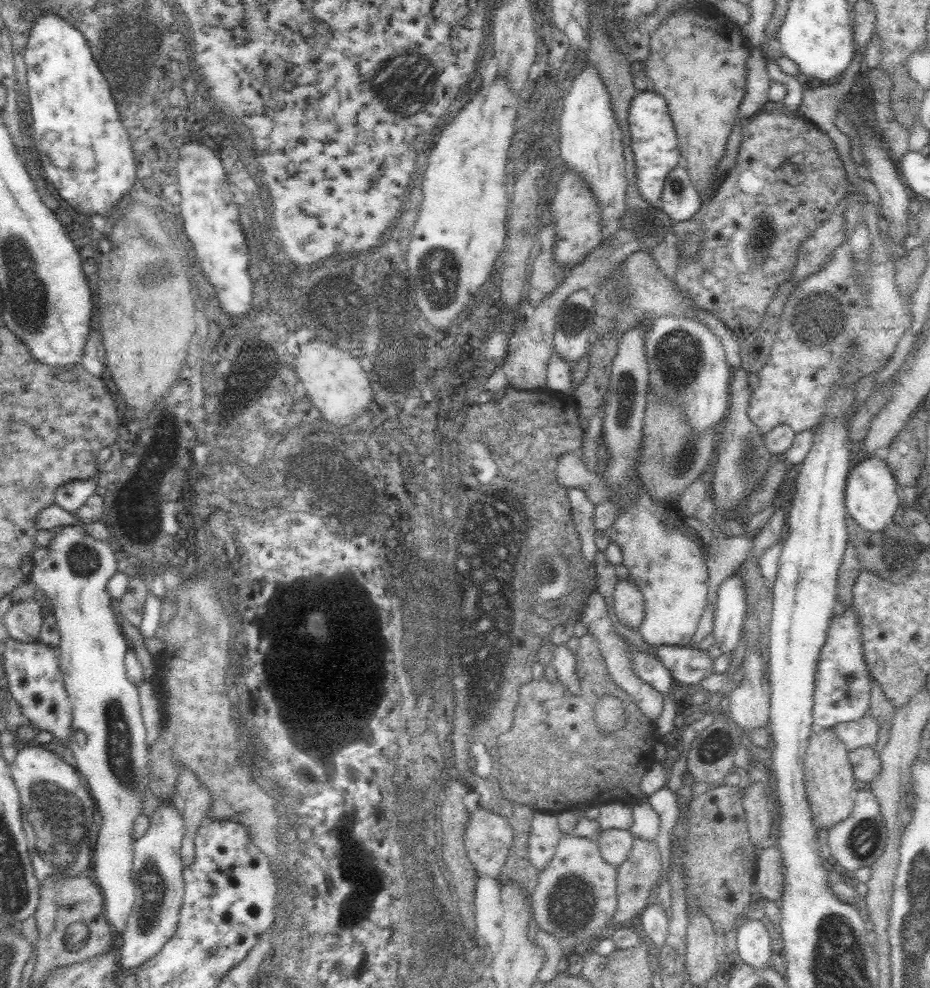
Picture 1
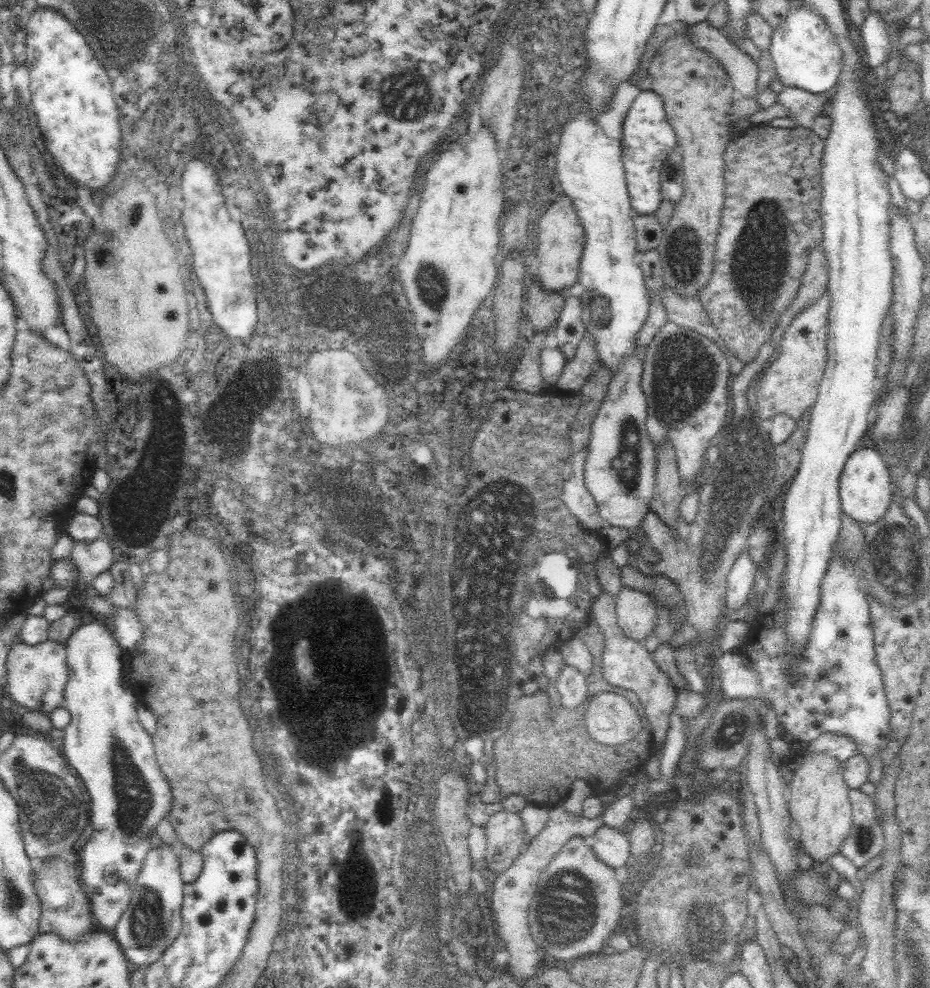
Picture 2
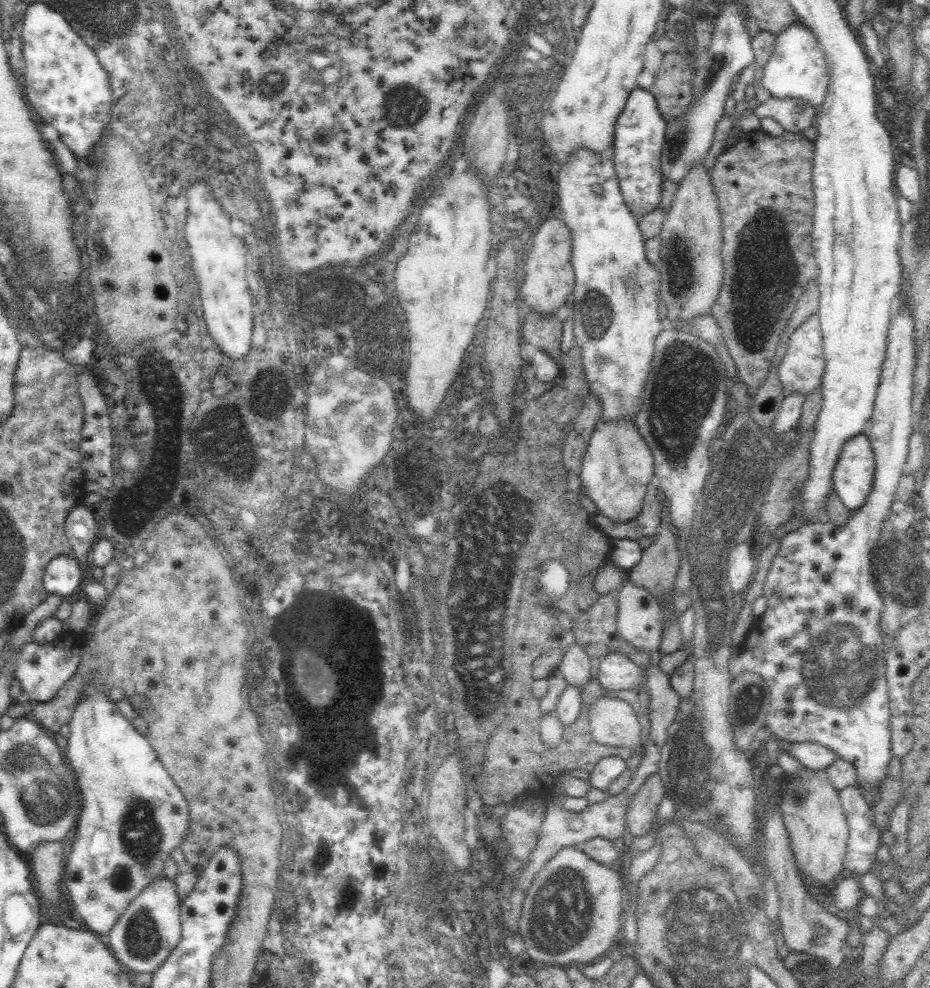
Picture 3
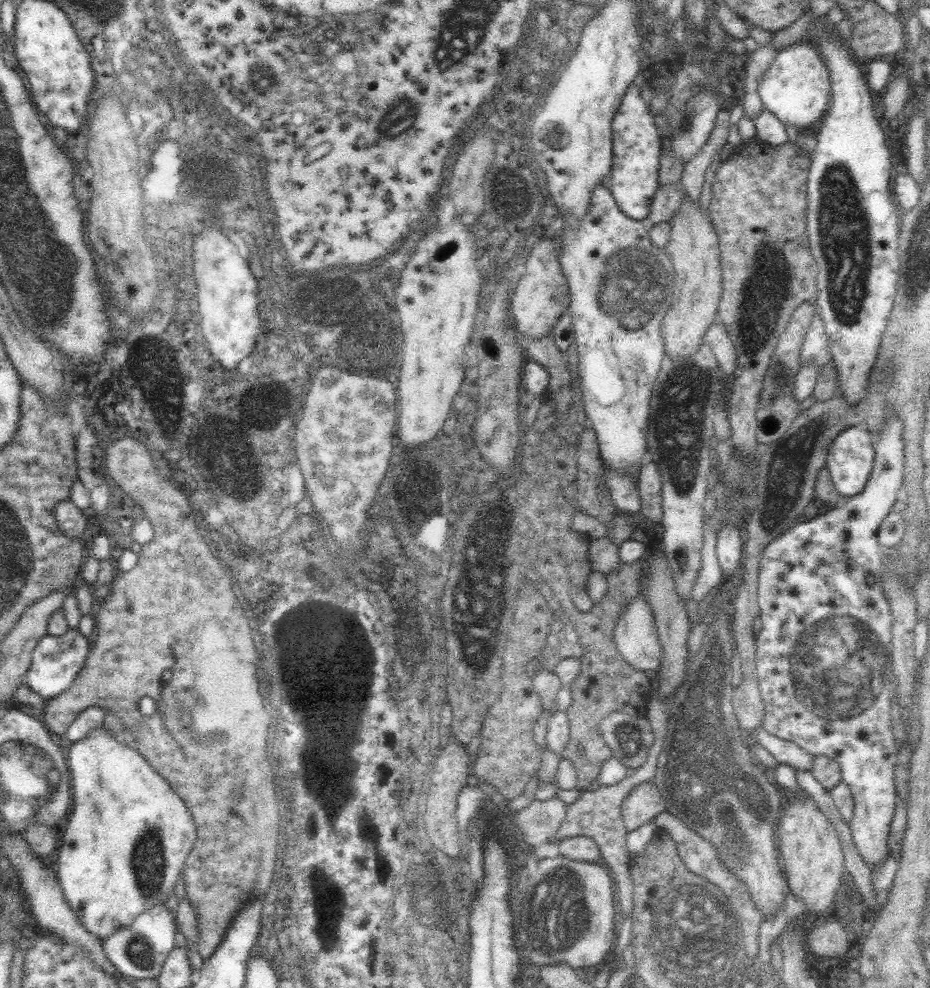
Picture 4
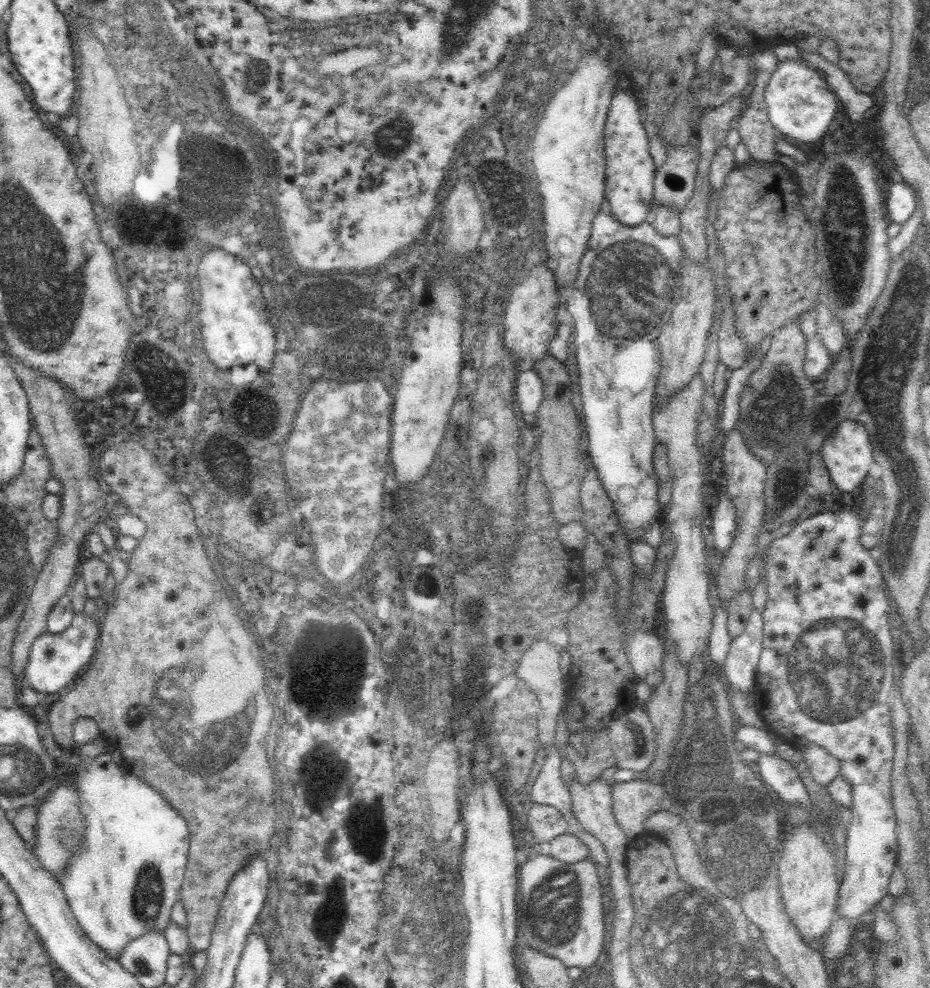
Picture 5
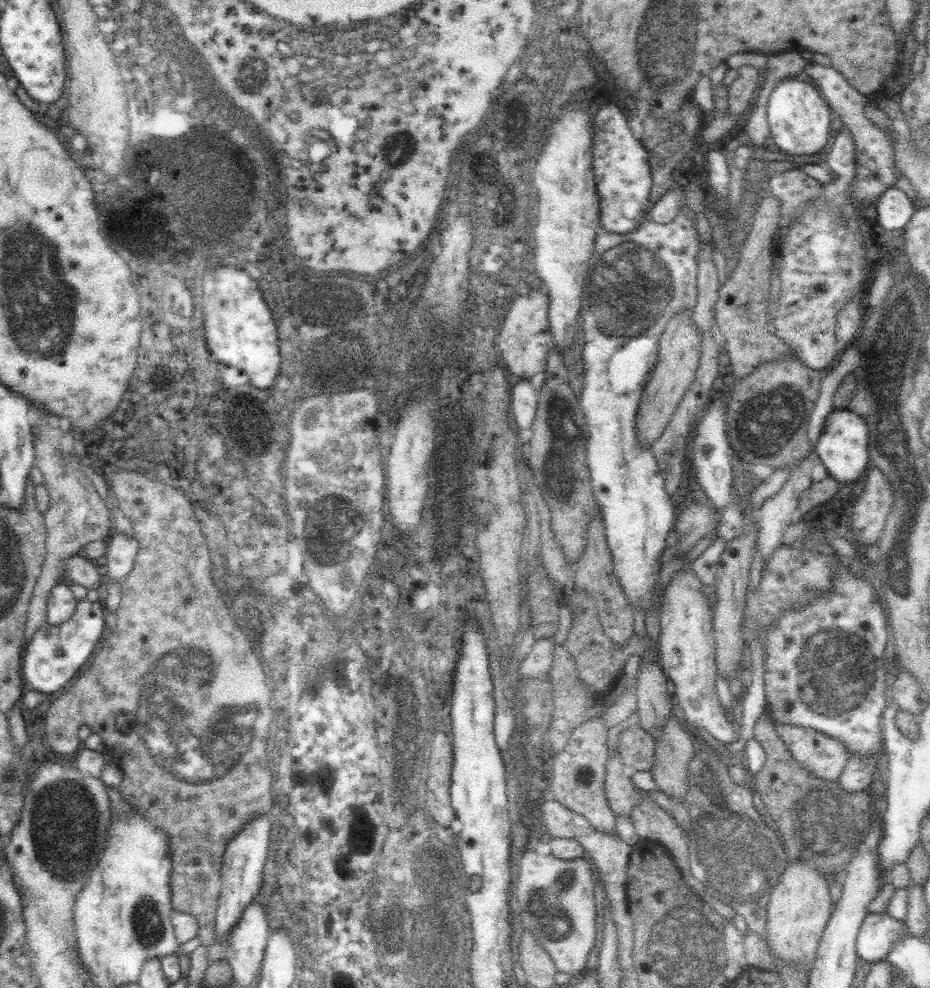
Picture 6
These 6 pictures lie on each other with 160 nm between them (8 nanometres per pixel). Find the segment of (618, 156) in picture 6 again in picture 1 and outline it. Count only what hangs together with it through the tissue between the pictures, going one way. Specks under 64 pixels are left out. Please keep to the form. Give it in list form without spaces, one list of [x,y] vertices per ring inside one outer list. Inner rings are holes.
[[[641,91],[630,104],[629,129],[631,149],[636,165],[636,185],[644,200],[654,207],[660,204],[668,172],[681,159],[677,132],[671,120],[665,98],[656,91]]]

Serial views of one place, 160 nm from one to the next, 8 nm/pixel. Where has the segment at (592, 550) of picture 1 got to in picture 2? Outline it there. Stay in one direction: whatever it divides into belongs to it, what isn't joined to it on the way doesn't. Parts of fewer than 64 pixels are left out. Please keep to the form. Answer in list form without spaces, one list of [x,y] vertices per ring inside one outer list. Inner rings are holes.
[[[589,447],[571,455],[570,463],[573,466],[572,477],[564,480],[562,500],[568,507],[570,514],[579,520],[582,530],[586,534],[597,535],[606,524],[599,516],[598,509],[592,494],[584,482],[584,467]]]

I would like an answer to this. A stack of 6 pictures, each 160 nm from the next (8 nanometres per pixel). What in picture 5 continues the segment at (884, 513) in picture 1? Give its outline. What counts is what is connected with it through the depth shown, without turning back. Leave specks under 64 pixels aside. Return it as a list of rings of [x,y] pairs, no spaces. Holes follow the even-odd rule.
[[[843,420],[832,434],[824,440],[821,447],[823,461],[827,466],[831,482],[844,491],[858,494],[870,465],[875,461],[869,434],[862,423],[855,420]]]

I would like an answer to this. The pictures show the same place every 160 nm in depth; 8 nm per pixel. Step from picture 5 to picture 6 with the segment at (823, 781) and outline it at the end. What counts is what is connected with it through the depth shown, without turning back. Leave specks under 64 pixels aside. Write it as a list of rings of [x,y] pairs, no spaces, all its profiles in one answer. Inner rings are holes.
[[[774,723],[786,748],[807,771],[821,779],[838,780],[850,757],[841,740],[813,728]]]

